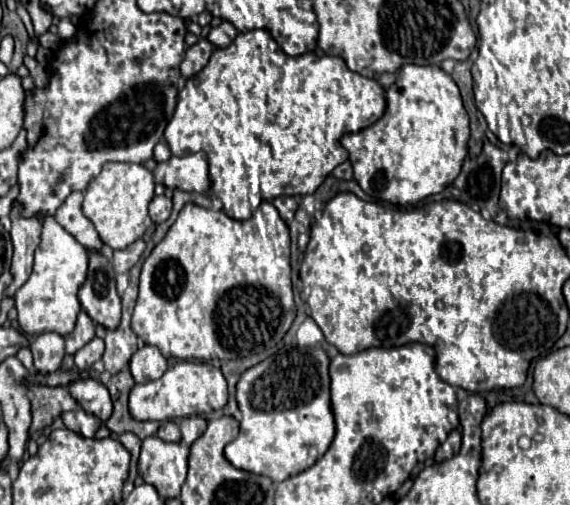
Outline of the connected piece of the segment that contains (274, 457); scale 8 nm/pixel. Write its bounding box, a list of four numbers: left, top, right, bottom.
[225,347,335,483]

